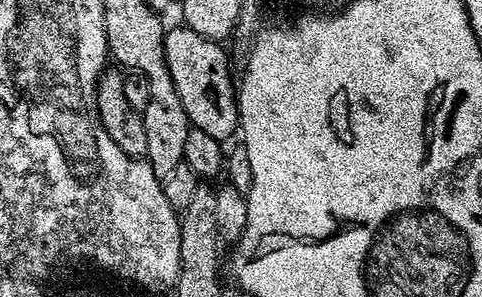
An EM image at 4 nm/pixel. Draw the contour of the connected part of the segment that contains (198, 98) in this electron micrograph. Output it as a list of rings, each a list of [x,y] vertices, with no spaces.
[[[185,24],[169,27],[166,31],[165,62],[180,102],[184,105],[184,112],[193,127],[220,142],[226,142],[233,133],[237,133],[241,119],[236,82],[232,80],[230,60],[223,48],[219,41],[204,38]]]

